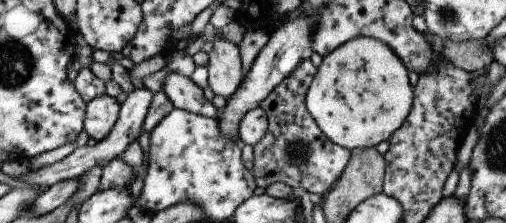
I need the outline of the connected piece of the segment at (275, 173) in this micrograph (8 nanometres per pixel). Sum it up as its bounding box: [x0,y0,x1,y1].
[253,59,350,196]

